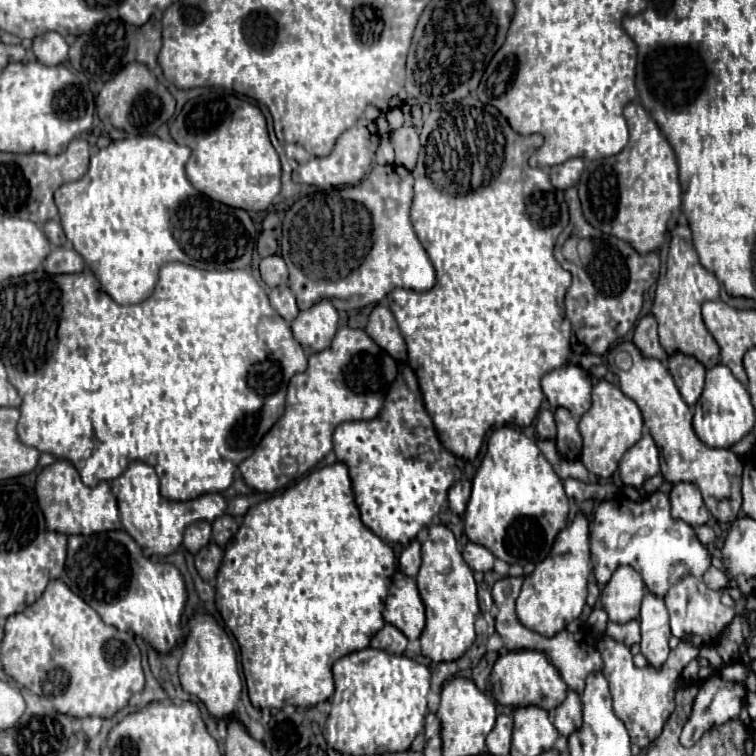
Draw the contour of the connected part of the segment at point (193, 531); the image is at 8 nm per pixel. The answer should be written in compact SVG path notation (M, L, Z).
M208 521L192 523L184 533L184 547L190 553L198 553L204 545L210 543L210 539L212 539L210 533L212 533L212 525Z

